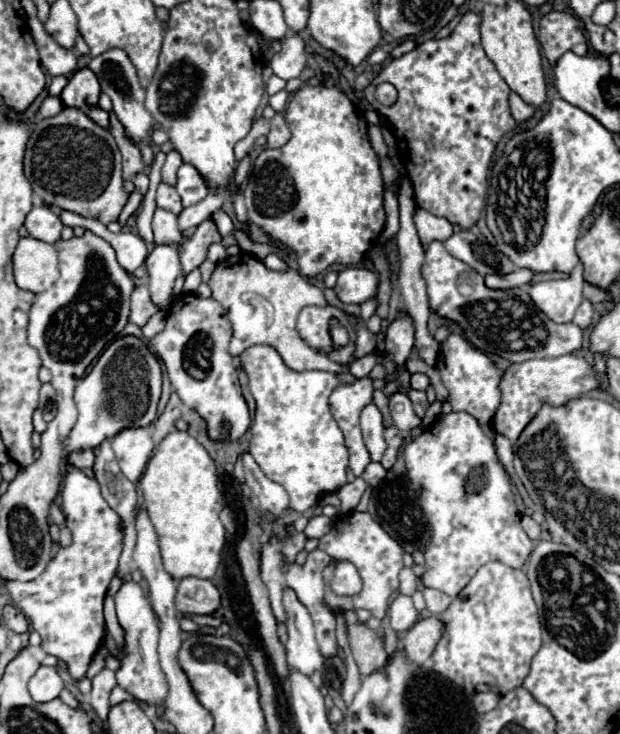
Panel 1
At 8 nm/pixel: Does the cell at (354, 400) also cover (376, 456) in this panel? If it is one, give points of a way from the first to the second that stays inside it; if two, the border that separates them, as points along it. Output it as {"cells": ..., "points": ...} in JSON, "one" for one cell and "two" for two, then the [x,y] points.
{"cells":"two","points":[[371,463],[370,453],[365,445],[361,431],[360,416],[361,411],[373,403]]}

